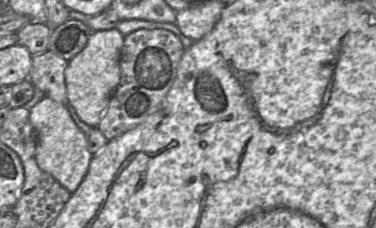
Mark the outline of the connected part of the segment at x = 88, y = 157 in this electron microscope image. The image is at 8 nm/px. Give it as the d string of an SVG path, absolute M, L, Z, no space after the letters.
M47 96L30 110L29 119L37 135L35 159L39 168L74 193L85 178L93 157L87 136L76 125L68 109Z

